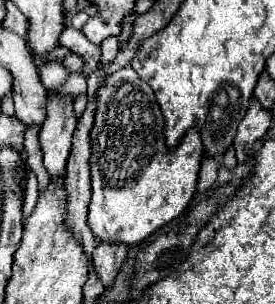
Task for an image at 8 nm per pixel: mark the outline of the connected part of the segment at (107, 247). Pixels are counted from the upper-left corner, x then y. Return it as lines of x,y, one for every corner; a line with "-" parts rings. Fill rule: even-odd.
99,242
99,246
93,252
93,266
95,266
95,272
99,274
105,288
111,288
115,274
119,272
125,258
127,258
125,244

